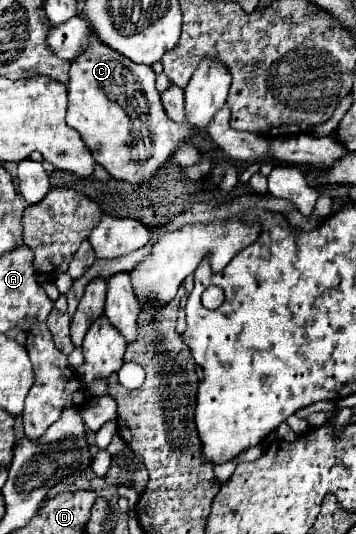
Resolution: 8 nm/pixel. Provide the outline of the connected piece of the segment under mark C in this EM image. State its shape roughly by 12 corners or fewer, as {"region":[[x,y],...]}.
{"region":[[103,47],[71,63],[67,125],[143,185],[199,129],[155,73]]}

